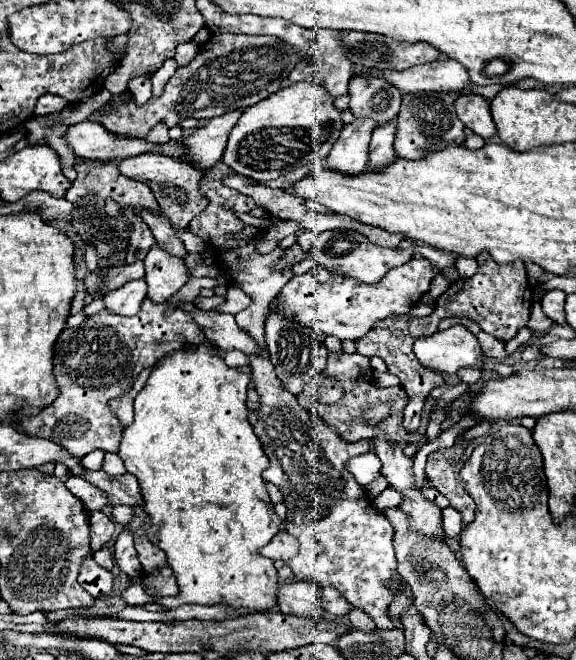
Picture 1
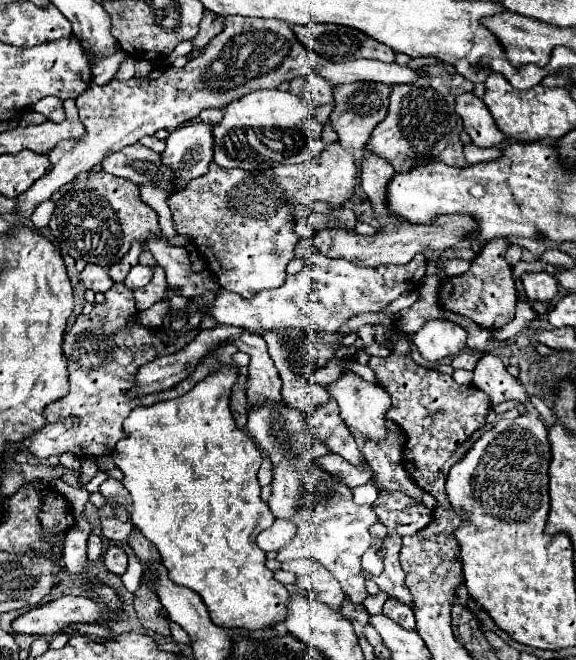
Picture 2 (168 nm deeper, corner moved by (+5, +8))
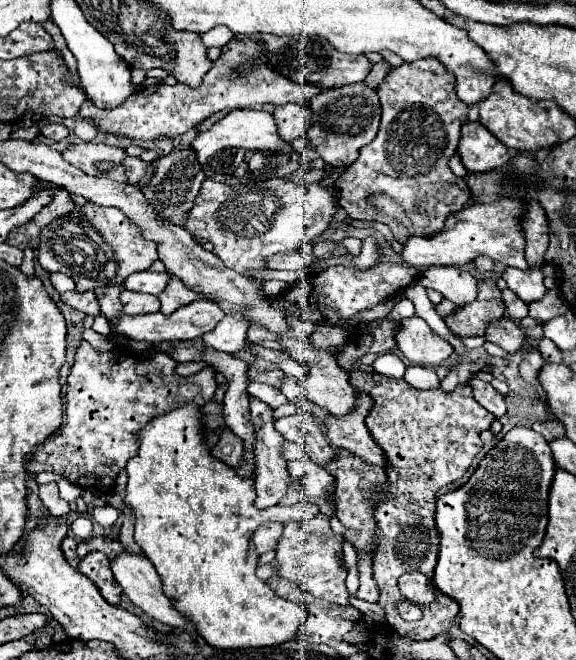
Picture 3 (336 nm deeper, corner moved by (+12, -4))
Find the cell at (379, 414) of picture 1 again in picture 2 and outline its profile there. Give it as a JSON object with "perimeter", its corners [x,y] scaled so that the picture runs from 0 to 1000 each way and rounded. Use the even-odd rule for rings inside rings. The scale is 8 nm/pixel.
{"perimeter":[[[599,564],[585,579],[571,582],[568,591],[575,603],[585,606],[592,618],[592,633],[606,648],[616,648],[620,655],[634,658],[637,667],[665,667],[665,661],[672,661],[668,627],[672,627],[672,618],[679,618],[679,600],[672,600],[672,594],[658,582],[644,582],[620,567]]]}

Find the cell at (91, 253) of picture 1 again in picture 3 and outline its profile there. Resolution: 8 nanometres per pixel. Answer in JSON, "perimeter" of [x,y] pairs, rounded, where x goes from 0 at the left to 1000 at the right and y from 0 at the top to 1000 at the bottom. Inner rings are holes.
{"perimeter":[[[94,412],[94,415],[87,415],[87,427],[90,427],[90,433],[97,436],[97,442],[115,442],[115,439],[128,439],[128,424],[122,421],[122,418],[115,418],[115,415],[108,415],[108,412]]]}

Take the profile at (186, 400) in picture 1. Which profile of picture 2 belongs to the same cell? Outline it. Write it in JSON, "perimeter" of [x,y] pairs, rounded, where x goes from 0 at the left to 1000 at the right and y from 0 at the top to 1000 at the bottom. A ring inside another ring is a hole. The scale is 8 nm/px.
{"perimeter":[[[380,555],[377,564],[359,567],[325,597],[318,597],[304,606],[283,606],[283,609],[273,609],[266,615],[234,615],[227,621],[227,627],[220,630],[220,636],[214,639],[214,652],[217,652],[220,661],[214,667],[207,667],[207,673],[200,676],[196,697],[214,712],[214,718],[217,718],[214,736],[227,745],[227,755],[231,755],[227,791],[255,818],[269,826],[280,842],[283,858],[293,867],[293,876],[300,879],[300,885],[339,894],[352,906],[352,912],[359,915],[366,939],[373,939],[373,945],[391,948],[391,952],[432,952],[436,955],[436,952],[464,952],[464,948],[474,948],[474,945],[495,939],[495,930],[498,930],[495,912],[498,912],[502,900],[498,900],[495,888],[474,876],[474,867],[460,858],[460,852],[464,852],[460,836],[453,830],[446,830],[443,823],[446,809],[457,806],[460,800],[467,800],[477,791],[477,782],[470,779],[467,767],[453,758],[453,736],[446,730],[446,712],[450,712],[453,697],[457,697],[453,685],[450,685],[446,673],[439,670],[439,664],[429,655],[411,648],[411,642],[401,630],[398,606],[401,606],[401,588],[405,588],[411,570],[415,570],[411,555]]]}

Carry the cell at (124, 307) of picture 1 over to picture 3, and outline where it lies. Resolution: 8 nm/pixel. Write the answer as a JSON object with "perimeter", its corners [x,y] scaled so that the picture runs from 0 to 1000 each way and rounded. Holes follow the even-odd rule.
{"perimeter":[[[250,409],[250,412],[236,412],[236,415],[222,418],[219,427],[215,427],[215,436],[229,439],[229,442],[253,442],[253,445],[274,448],[288,436],[292,424],[295,424],[292,412],[257,412],[257,409]]]}

